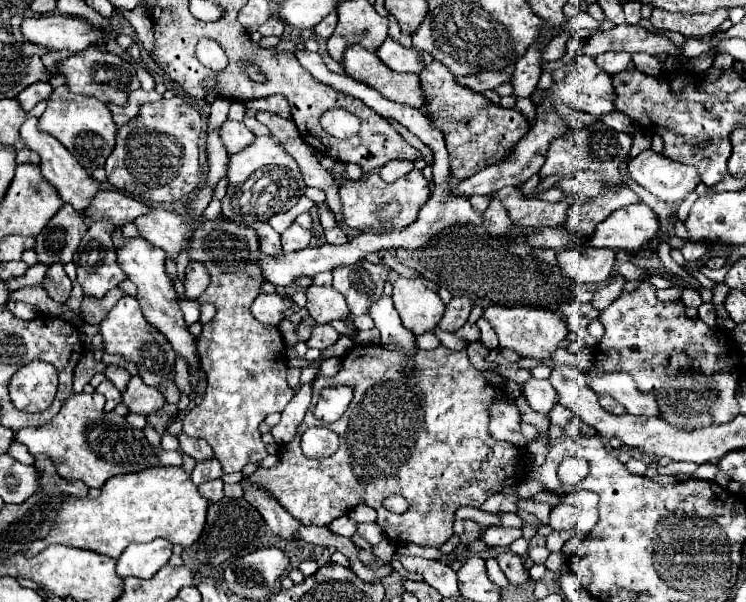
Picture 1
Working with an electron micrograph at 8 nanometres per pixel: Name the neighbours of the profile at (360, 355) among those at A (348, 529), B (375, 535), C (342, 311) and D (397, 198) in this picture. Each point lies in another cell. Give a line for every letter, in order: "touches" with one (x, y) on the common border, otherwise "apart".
A: touches (336, 519)
B: touches (382, 528)
C: apart
D: apart

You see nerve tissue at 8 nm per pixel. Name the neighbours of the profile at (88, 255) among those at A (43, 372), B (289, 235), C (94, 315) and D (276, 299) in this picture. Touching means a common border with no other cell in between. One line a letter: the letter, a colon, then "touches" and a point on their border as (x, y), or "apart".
A: apart
B: apart
C: touches (103, 295)
D: apart

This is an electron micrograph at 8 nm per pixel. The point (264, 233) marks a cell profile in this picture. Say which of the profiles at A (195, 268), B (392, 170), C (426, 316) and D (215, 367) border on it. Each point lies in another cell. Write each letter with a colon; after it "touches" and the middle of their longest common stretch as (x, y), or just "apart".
A: apart
B: apart
C: apart
D: touches (255, 238)

